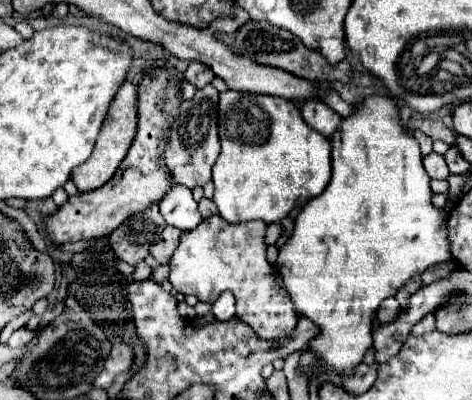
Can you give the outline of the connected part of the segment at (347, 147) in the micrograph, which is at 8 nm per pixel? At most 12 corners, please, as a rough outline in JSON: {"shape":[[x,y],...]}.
{"shape":[[367,96],[279,250],[343,376],[377,306],[449,262],[417,140]]}

